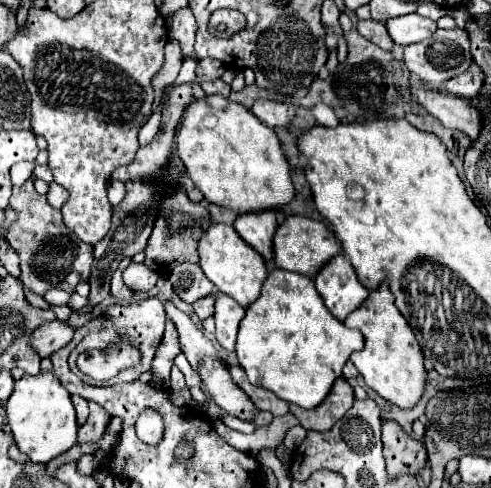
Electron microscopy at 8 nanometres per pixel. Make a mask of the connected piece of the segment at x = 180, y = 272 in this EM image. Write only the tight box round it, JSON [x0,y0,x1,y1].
[170,263,214,303]

